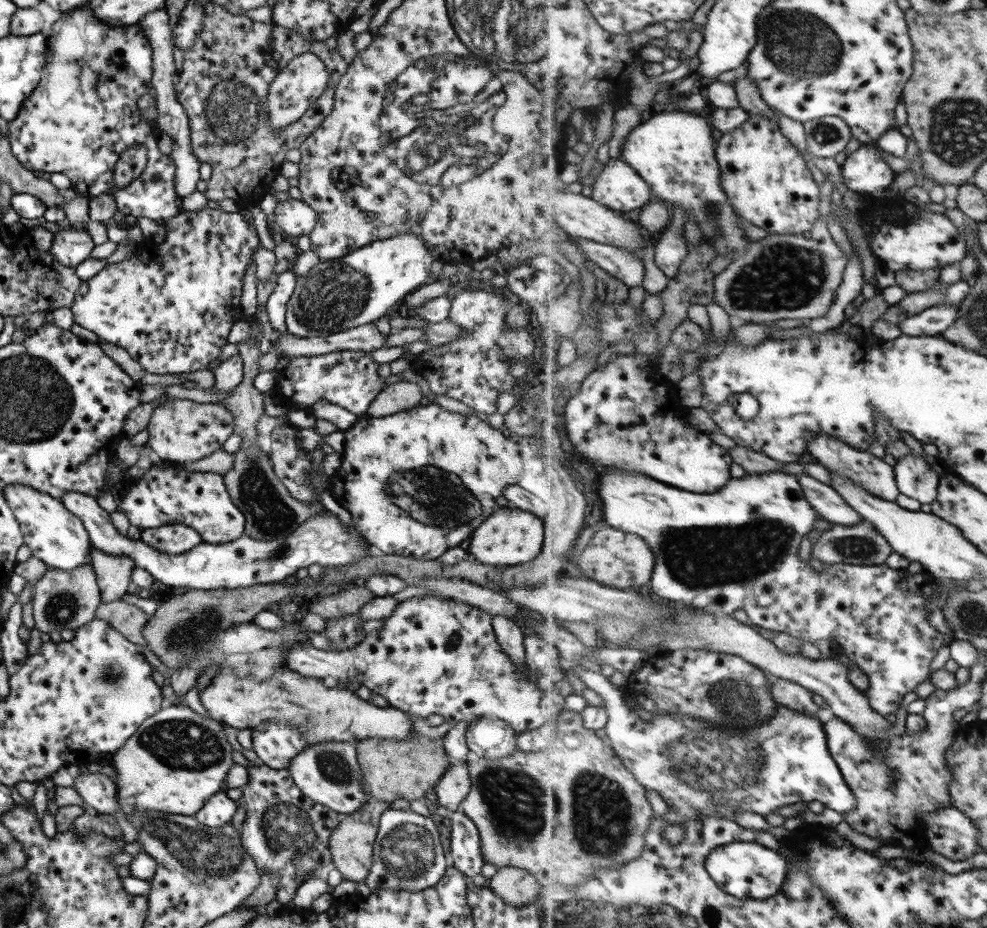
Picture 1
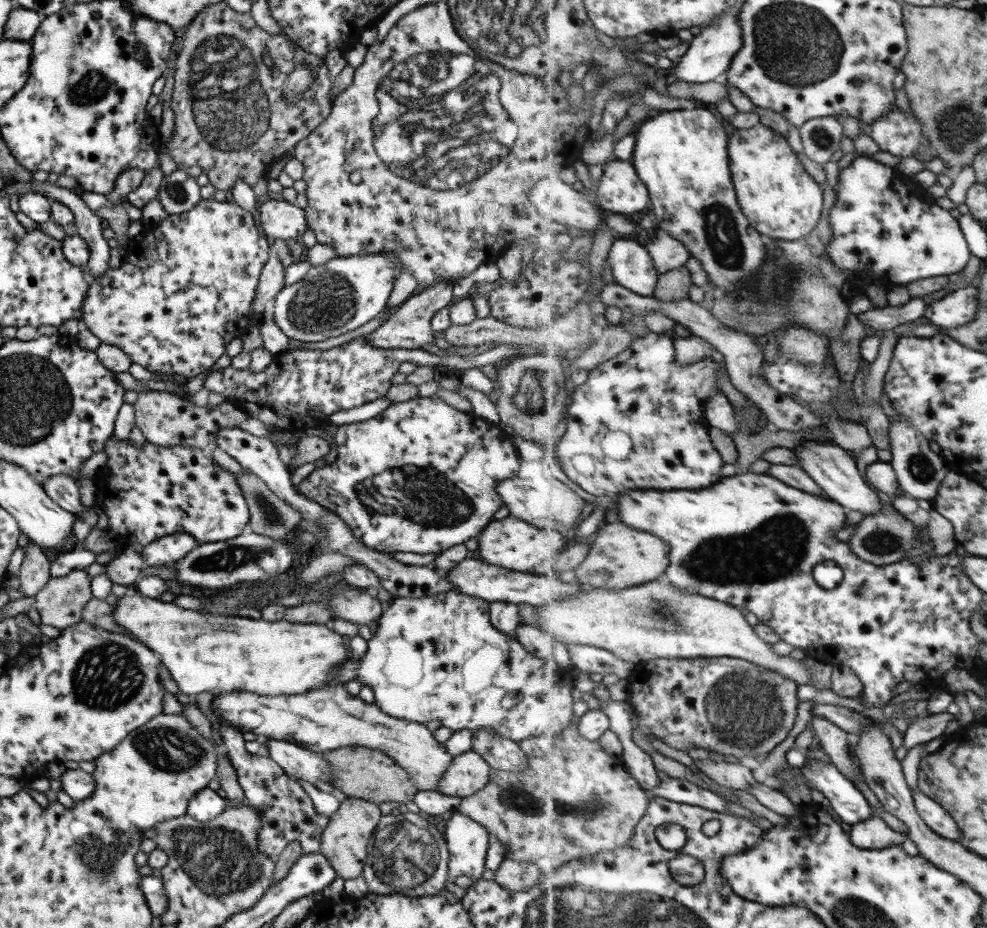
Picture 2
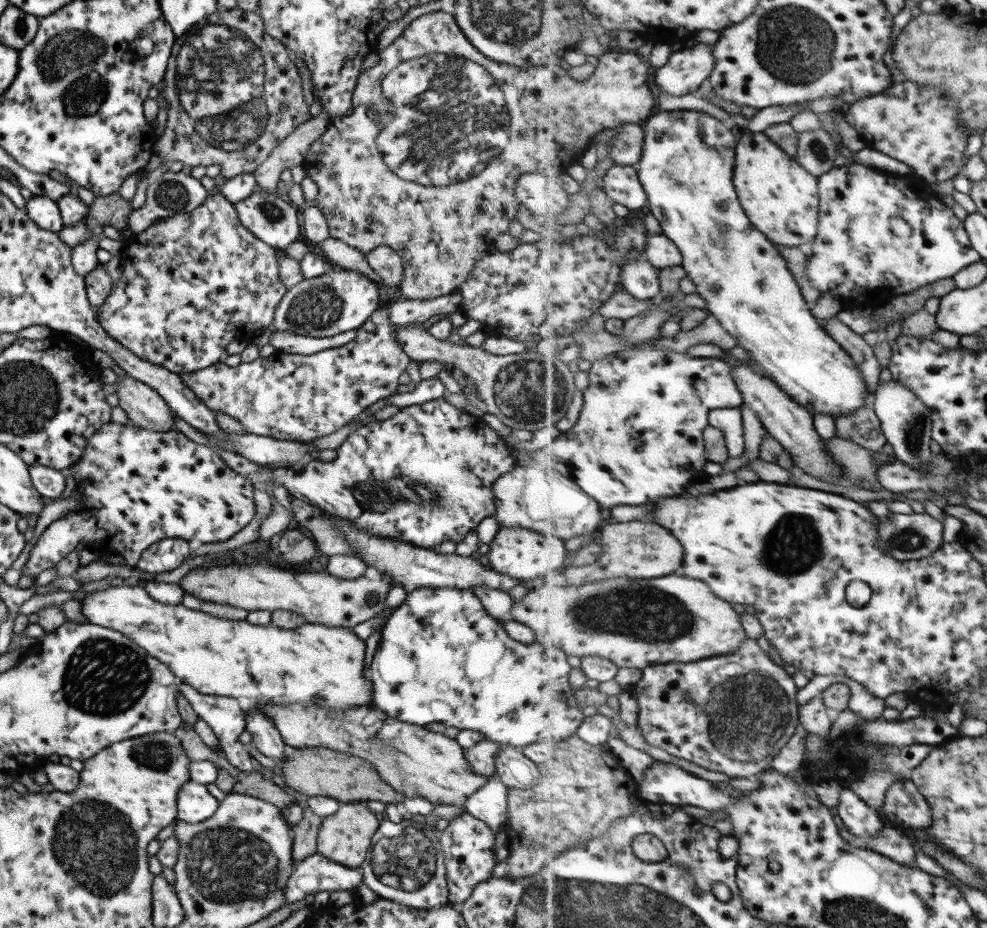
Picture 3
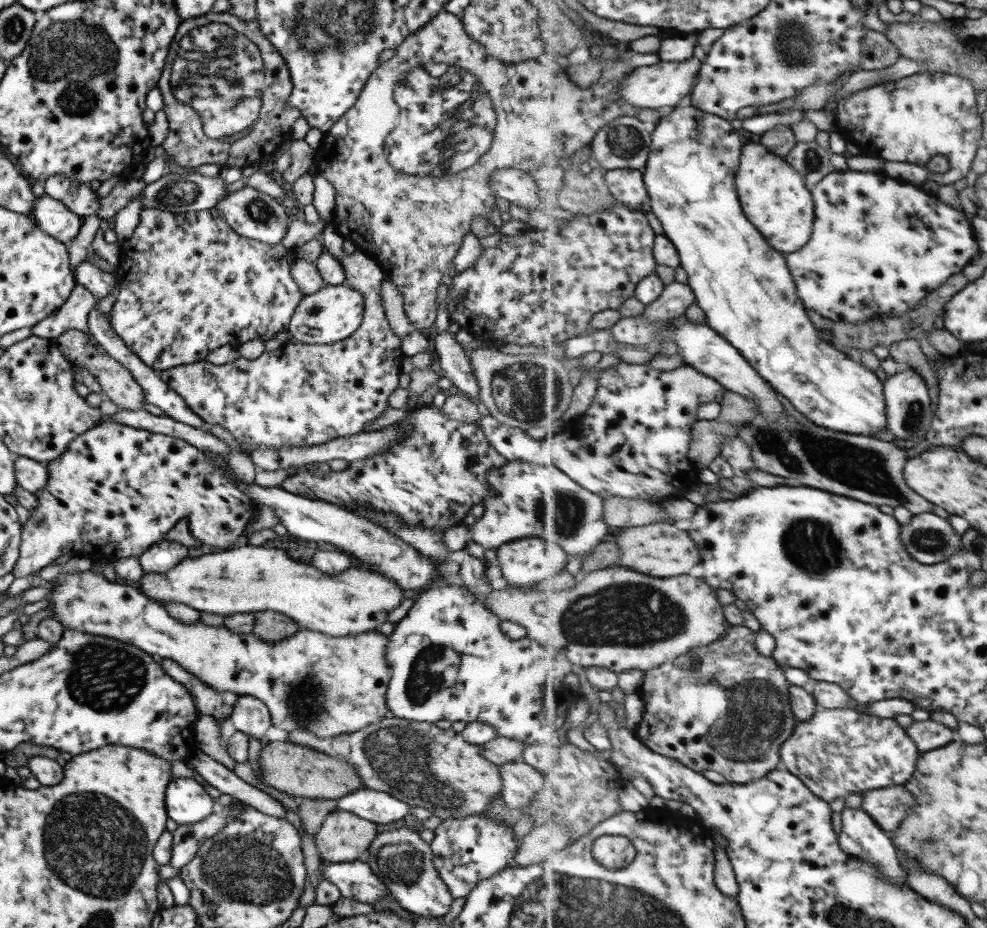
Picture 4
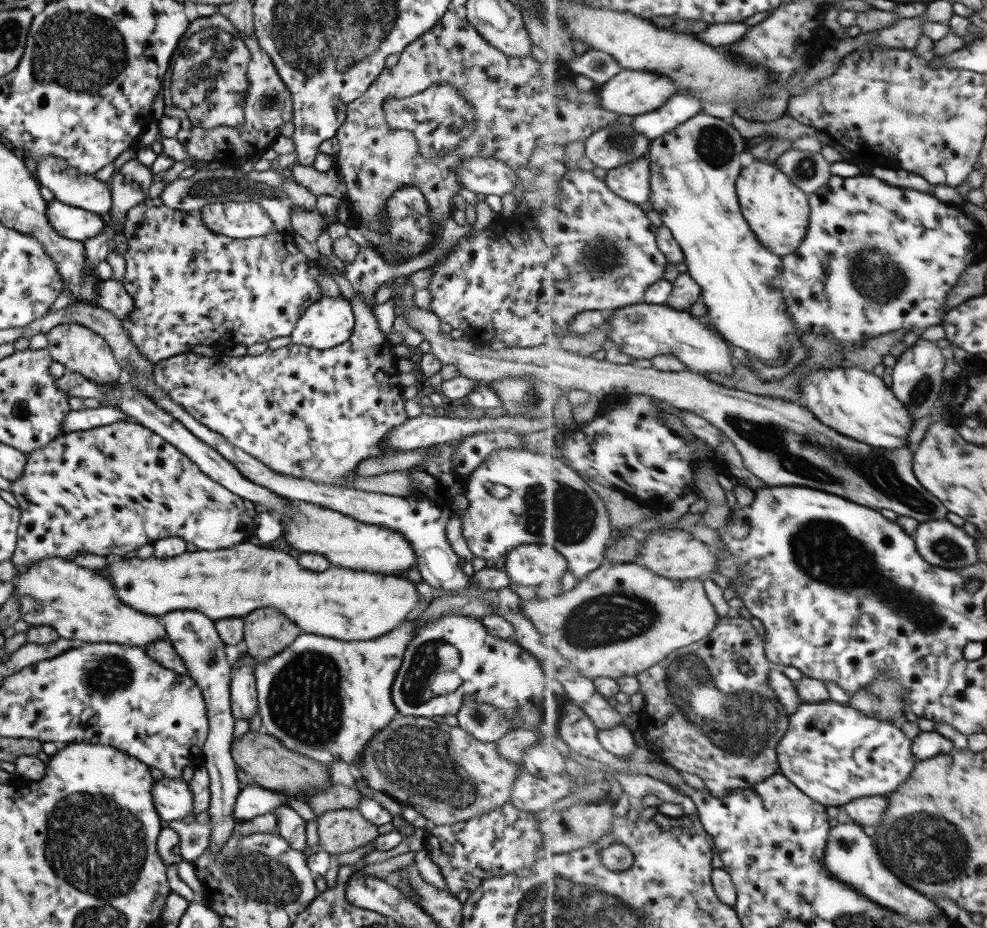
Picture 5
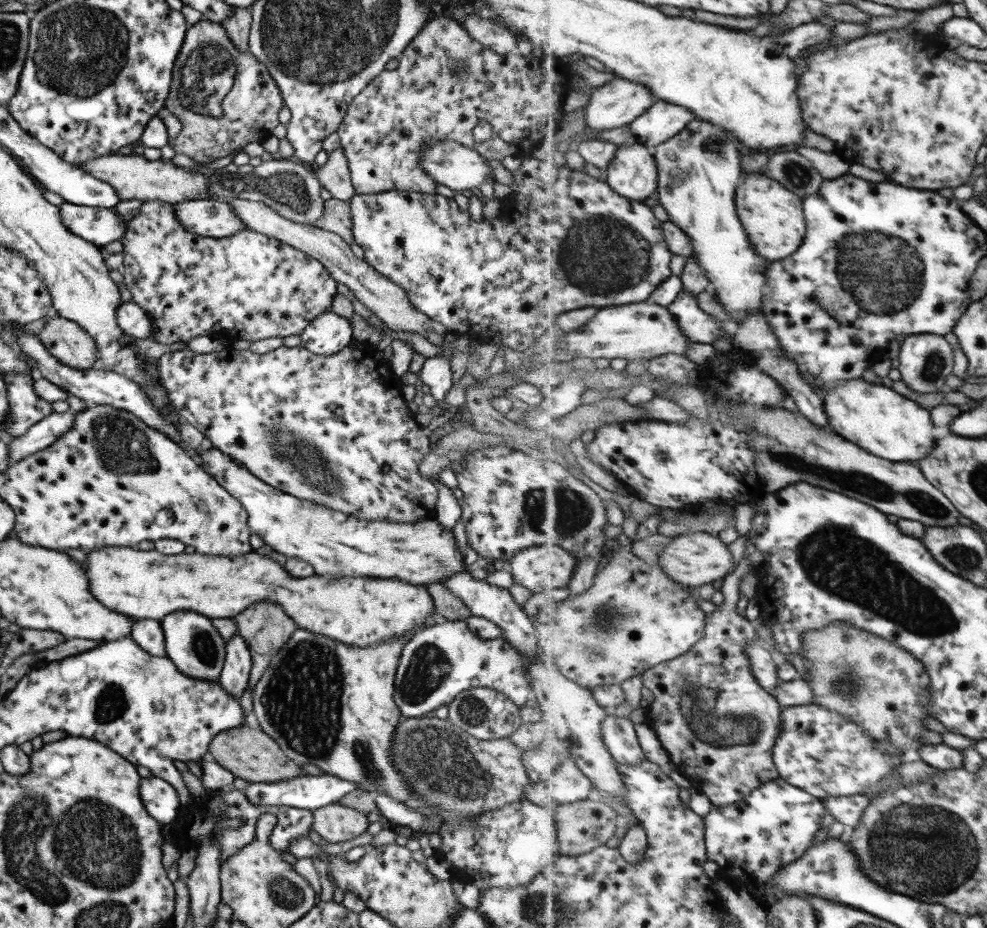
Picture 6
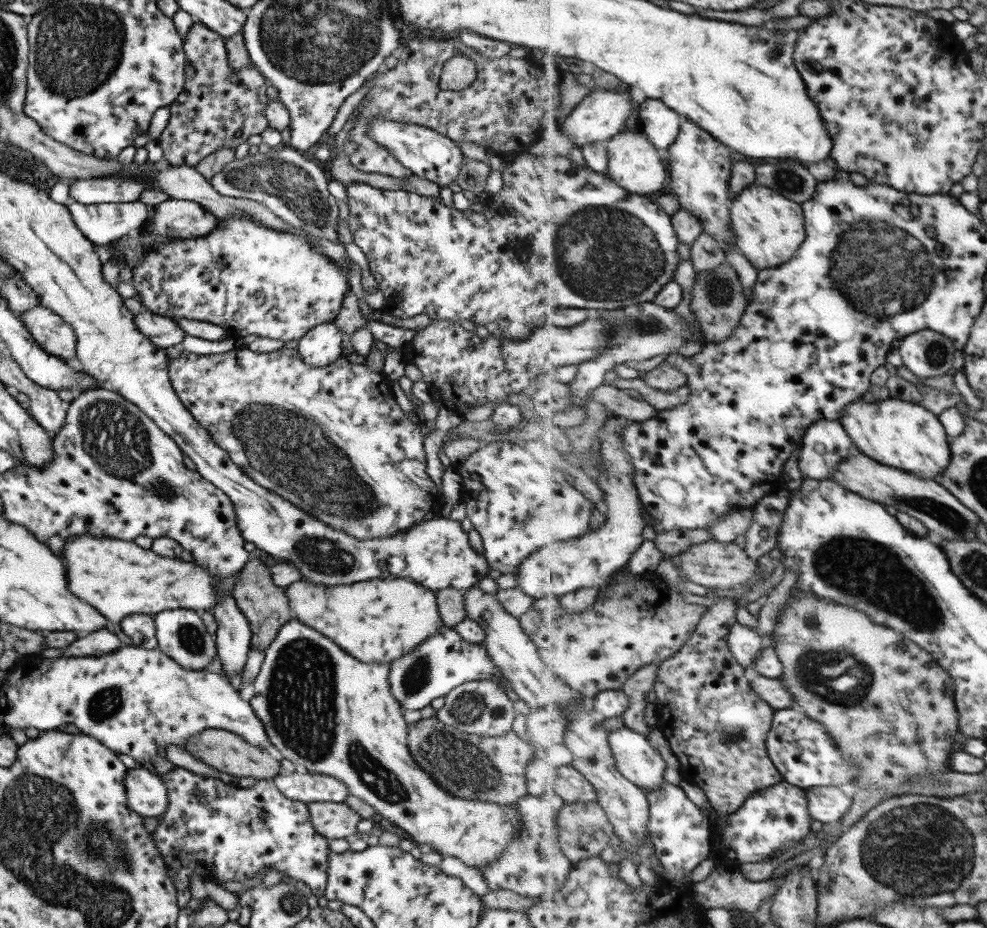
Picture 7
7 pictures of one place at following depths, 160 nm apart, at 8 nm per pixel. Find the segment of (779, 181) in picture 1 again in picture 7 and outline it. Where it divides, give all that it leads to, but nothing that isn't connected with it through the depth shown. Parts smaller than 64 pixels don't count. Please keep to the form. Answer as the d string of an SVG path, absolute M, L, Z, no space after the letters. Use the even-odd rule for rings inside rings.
M755 184L741 192L733 202L732 229L737 234L736 244L758 270L775 268L789 262L799 246L805 242L805 216L801 204L783 198L768 186Z

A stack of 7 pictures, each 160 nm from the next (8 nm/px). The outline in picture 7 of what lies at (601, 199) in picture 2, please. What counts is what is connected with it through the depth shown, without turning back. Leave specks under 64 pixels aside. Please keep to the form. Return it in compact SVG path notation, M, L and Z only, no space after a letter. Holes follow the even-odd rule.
M636 128L632 131L621 131L608 143L608 175L612 176L617 184L626 188L629 192L641 194L653 194L663 190L665 186L671 183L670 174L667 170L666 163L662 153L658 148L649 142L647 134L641 129Z

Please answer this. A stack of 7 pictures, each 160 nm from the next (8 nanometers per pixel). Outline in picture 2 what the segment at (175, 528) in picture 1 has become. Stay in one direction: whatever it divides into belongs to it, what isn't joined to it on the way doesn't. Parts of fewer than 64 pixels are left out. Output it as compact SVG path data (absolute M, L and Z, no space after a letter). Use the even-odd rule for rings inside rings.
M184 532L161 536L141 547L140 555L146 566L160 566L183 558L199 545L192 536Z

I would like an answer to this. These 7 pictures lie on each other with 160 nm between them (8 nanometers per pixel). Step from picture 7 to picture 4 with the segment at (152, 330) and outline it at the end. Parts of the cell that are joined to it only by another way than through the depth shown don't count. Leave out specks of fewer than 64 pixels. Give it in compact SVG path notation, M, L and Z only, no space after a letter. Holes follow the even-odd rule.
M86 258L77 265L74 281L77 287L87 289L96 301L110 292L116 294L116 282L112 274L101 271Z

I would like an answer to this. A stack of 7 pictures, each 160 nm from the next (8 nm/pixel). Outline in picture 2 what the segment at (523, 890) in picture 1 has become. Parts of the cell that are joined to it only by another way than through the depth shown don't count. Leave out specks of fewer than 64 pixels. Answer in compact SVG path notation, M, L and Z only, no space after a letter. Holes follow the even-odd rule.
M503 858L499 868L493 872L493 882L499 888L517 892L535 886L540 874L535 863Z

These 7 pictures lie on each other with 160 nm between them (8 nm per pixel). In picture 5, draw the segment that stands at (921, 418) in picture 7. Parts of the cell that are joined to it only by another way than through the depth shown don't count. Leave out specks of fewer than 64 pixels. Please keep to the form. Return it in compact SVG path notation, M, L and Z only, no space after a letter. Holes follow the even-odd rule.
M859 367L817 369L799 376L802 378L799 388L806 400L805 408L837 432L877 448L903 448L910 444L917 420L883 378Z

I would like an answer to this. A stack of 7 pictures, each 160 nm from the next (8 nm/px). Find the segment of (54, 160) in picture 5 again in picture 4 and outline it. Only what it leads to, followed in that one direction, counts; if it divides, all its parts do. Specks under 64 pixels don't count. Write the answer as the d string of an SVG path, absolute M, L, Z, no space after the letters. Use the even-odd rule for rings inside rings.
M52 174L43 184L45 195L62 202L81 218L96 214L99 208L100 198L97 193L75 179L69 179L62 174Z

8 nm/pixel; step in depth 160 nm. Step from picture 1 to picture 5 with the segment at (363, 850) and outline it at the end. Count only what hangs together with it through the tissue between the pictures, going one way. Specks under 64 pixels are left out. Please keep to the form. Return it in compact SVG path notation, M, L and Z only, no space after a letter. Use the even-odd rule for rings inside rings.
M337 809L316 818L319 850L330 856L351 852L377 836L377 826L370 824L357 809Z

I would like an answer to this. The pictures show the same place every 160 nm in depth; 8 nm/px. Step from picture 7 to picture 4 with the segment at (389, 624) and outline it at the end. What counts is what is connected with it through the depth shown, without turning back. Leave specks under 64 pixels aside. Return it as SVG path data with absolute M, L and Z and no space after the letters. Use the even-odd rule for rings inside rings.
M241 544L237 548L225 549L223 551L215 551L213 554L208 552L203 552L205 556L197 557L185 557L177 566L173 566L169 572L163 572L163 574L153 574L153 572L143 571L139 580L136 581L137 588L153 603L157 603L161 606L165 605L167 602L181 602L185 606L191 606L193 610L199 610L199 612L207 612L207 614L221 614L221 616L239 614L239 613L259 613L263 611L273 611L281 613L282 615L287 616L291 620L294 620L298 624L300 629L312 630L313 632L319 632L321 634L329 636L349 636L350 634L361 634L362 632L369 632L375 630L383 622L387 620L387 614L391 612L394 608L399 606L401 598L403 596L402 588L397 586L392 580L385 578L382 574L376 573L375 571L369 571L367 568L359 568L357 566L351 566L344 571L333 573L332 575L327 575L320 570L317 570L313 565L305 564L295 559L291 559L283 548L274 547L261 547L252 546L249 544Z

